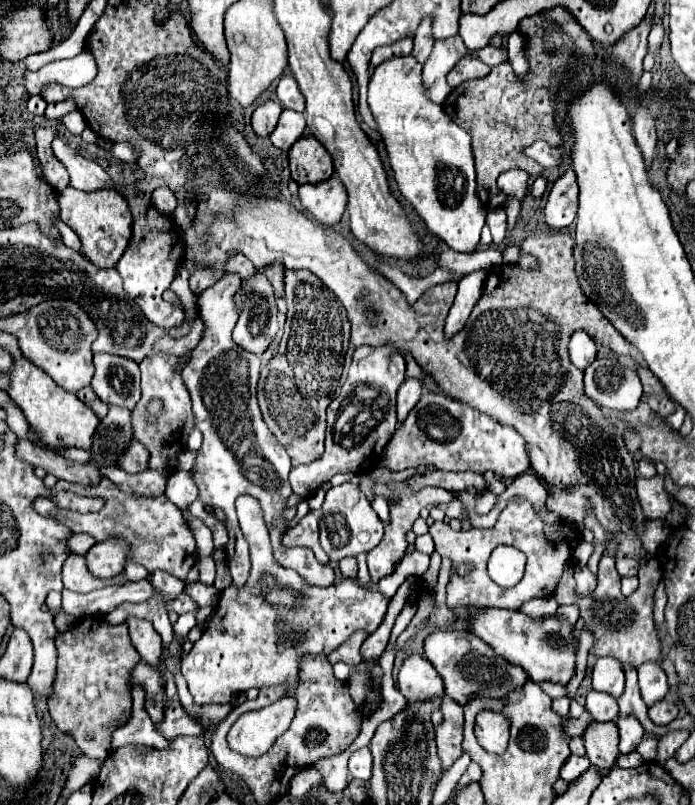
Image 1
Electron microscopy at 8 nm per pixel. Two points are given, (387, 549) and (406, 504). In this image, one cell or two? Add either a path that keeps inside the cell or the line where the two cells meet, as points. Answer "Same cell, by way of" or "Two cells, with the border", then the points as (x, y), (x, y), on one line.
Same cell, by way of (394, 548)

